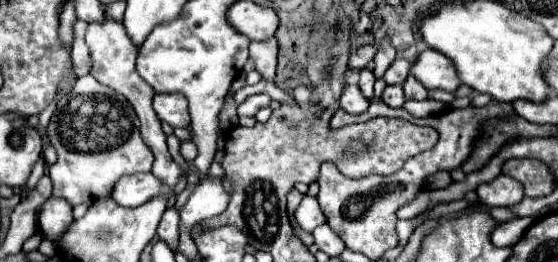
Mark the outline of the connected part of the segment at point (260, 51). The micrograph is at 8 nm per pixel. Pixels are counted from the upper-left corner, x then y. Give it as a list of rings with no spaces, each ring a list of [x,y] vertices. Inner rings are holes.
[[[277,39],[253,41],[249,45],[249,59],[255,65],[255,71],[261,73],[261,79],[273,81],[275,67],[277,67]]]

